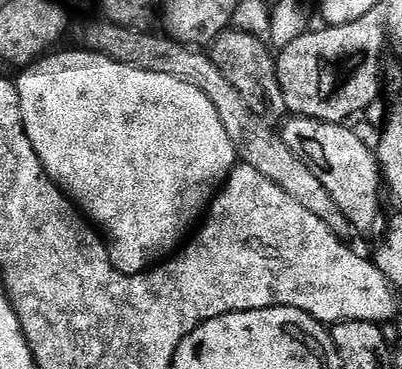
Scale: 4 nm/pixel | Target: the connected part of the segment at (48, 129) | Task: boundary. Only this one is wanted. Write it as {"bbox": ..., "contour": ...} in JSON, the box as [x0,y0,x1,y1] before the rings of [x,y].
{"bbox":[17,50,236,275],"contour":[[[62,50],[43,55],[37,63],[31,63],[19,74],[22,76],[17,76],[20,113],[24,129],[28,133],[28,141],[32,141],[32,149],[36,149],[36,157],[40,157],[40,165],[44,165],[46,176],[65,195],[70,196],[95,228],[100,229],[112,265],[125,275],[141,275],[142,272],[149,271],[151,267],[171,258],[183,246],[195,224],[205,216],[215,195],[236,166],[232,140],[228,138],[228,129],[224,129],[224,121],[220,121],[220,113],[216,113],[216,105],[212,105],[212,101],[208,101],[208,97],[204,97],[204,93],[200,93],[196,85],[188,85],[188,81],[168,77],[168,73],[148,73],[144,69],[132,69],[132,65],[120,65],[120,61],[112,61],[94,51]]]}

